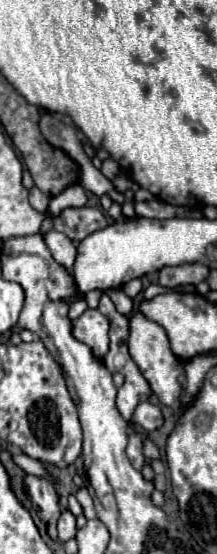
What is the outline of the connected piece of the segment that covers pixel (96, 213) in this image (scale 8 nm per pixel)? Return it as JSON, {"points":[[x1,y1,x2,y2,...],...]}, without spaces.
{"points":[[65,208,57,218,55,218,55,230,67,234,73,242,83,240,95,230,101,230,107,226,107,220,99,208]]}

